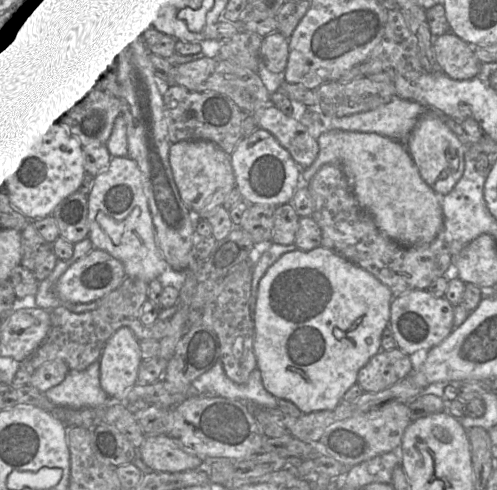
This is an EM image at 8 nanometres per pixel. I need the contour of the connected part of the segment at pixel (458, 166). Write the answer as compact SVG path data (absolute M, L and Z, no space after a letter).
M428 112L418 120L406 140L406 149L414 161L421 178L439 196L448 194L463 175L466 146L445 122L435 114Z

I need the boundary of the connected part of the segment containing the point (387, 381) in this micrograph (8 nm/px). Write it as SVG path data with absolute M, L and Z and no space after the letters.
M399 348L380 350L359 370L357 383L364 392L382 391L413 371L409 355Z

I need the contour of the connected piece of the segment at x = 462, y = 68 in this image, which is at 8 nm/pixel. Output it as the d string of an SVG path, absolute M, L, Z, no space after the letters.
M453 32L435 37L433 48L440 70L451 79L471 79L479 73L481 62L474 47Z

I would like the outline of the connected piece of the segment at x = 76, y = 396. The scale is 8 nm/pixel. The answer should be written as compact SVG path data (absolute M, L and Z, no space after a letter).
M99 360L85 370L69 370L65 379L43 393L53 404L71 409L102 409L113 400L100 385Z

